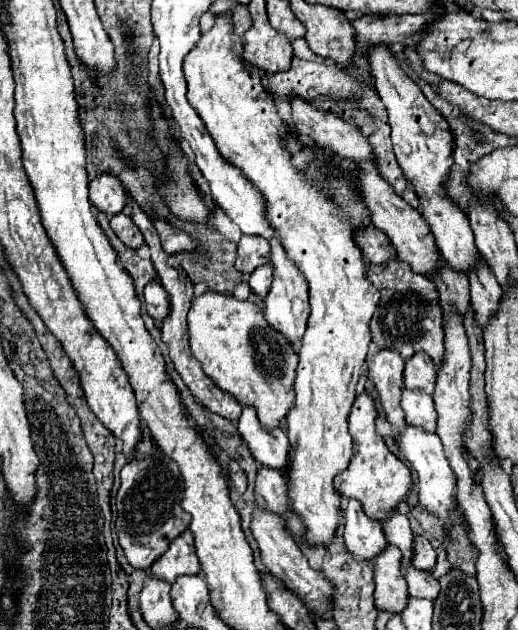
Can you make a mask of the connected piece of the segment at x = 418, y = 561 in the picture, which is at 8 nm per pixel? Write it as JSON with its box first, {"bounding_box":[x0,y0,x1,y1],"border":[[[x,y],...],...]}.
{"bounding_box":[412,535,436,571],"border":[[[416,535],[414,537],[414,559],[412,565],[424,571],[430,571],[436,563],[436,551],[432,549],[430,541],[424,535]]]}

